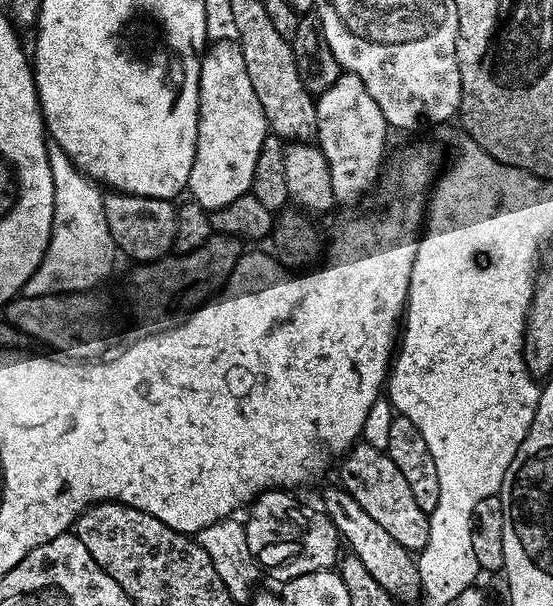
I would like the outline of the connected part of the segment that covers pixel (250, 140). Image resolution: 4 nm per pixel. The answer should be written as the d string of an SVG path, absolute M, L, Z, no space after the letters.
M232 40L213 41L202 53L200 66L196 158L186 183L189 195L194 195L191 196L193 203L207 210L217 210L247 195L267 134L264 110L248 79L242 47Z

